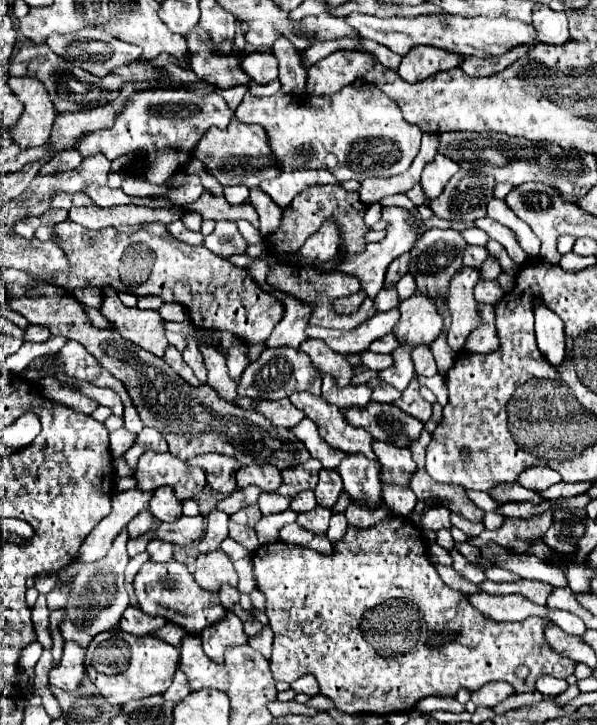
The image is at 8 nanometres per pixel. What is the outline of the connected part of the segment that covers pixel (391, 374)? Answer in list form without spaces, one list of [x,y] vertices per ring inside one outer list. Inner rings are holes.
[[[399,345],[395,351],[393,351],[393,359],[395,359],[395,365],[385,369],[385,371],[379,371],[379,377],[393,385],[397,391],[403,391],[409,381],[413,379],[415,375],[415,367],[413,367],[413,359],[411,359],[411,351],[413,347],[409,345]]]

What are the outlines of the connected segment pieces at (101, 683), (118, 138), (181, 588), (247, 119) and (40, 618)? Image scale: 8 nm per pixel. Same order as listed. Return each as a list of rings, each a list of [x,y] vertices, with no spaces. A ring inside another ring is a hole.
[[[119,629],[95,635],[93,643],[89,643],[87,653],[85,653],[87,677],[99,689],[99,693],[111,705],[117,705],[117,707],[121,707],[133,699],[143,699],[149,695],[165,693],[177,671],[177,663],[179,663],[177,647],[173,647],[153,635],[135,637],[135,635],[123,633]]]
[[[151,89],[133,95],[133,99],[129,99],[129,103],[125,105],[125,111],[121,111],[121,115],[117,115],[117,119],[113,121],[113,127],[107,127],[105,131],[93,131],[93,135],[85,135],[85,139],[81,139],[81,143],[75,143],[71,149],[79,151],[81,157],[101,153],[109,161],[123,155],[133,155],[131,161],[121,167],[123,177],[165,185],[193,159],[193,151],[201,135],[205,135],[209,127],[225,129],[231,117],[233,111],[229,111],[225,99],[217,93],[201,95],[197,91],[185,89]]]
[[[147,561],[135,575],[135,595],[141,611],[147,615],[161,615],[167,621],[183,627],[191,635],[199,635],[205,627],[211,627],[219,619],[225,619],[225,609],[219,605],[219,595],[197,587],[193,575],[179,561],[153,563]]]
[[[345,87],[335,95],[285,95],[255,97],[249,91],[235,109],[241,123],[257,123],[269,135],[269,147],[281,173],[297,169],[325,169],[337,179],[393,177],[415,159],[423,131],[405,123],[401,109],[379,87]]]
[[[39,595],[35,607],[33,607],[33,627],[37,633],[37,641],[45,647],[51,649],[53,647],[53,639],[49,633],[49,609],[45,603],[45,595]]]

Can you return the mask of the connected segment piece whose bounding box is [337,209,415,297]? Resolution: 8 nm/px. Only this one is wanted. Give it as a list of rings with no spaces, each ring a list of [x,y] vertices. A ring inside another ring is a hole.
[[[383,209],[381,219],[387,221],[387,237],[383,241],[369,243],[365,247],[365,251],[345,259],[345,263],[341,267],[337,267],[339,271],[345,271],[349,275],[355,275],[361,279],[361,289],[367,293],[367,297],[375,297],[379,293],[379,289],[383,287],[385,281],[385,271],[389,267],[389,263],[393,259],[397,259],[399,255],[411,251],[413,241],[415,241],[415,233],[413,233],[413,217],[409,211],[405,209]]]

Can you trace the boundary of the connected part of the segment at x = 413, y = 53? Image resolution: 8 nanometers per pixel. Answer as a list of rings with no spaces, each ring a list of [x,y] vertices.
[[[413,47],[399,65],[399,75],[407,83],[417,83],[427,79],[431,73],[453,69],[457,67],[465,57],[453,55],[451,51],[441,51],[439,47]]]

